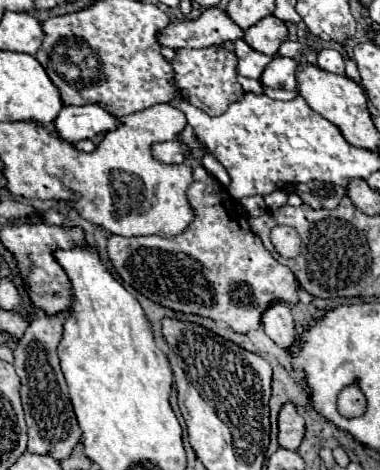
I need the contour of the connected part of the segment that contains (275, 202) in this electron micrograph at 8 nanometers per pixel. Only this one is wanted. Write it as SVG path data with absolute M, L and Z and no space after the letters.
M276 190L276 192L268 194L268 196L264 196L264 202L266 202L266 206L268 206L270 210L276 210L276 208L284 206L286 200L288 200L288 194L286 194L284 190Z

